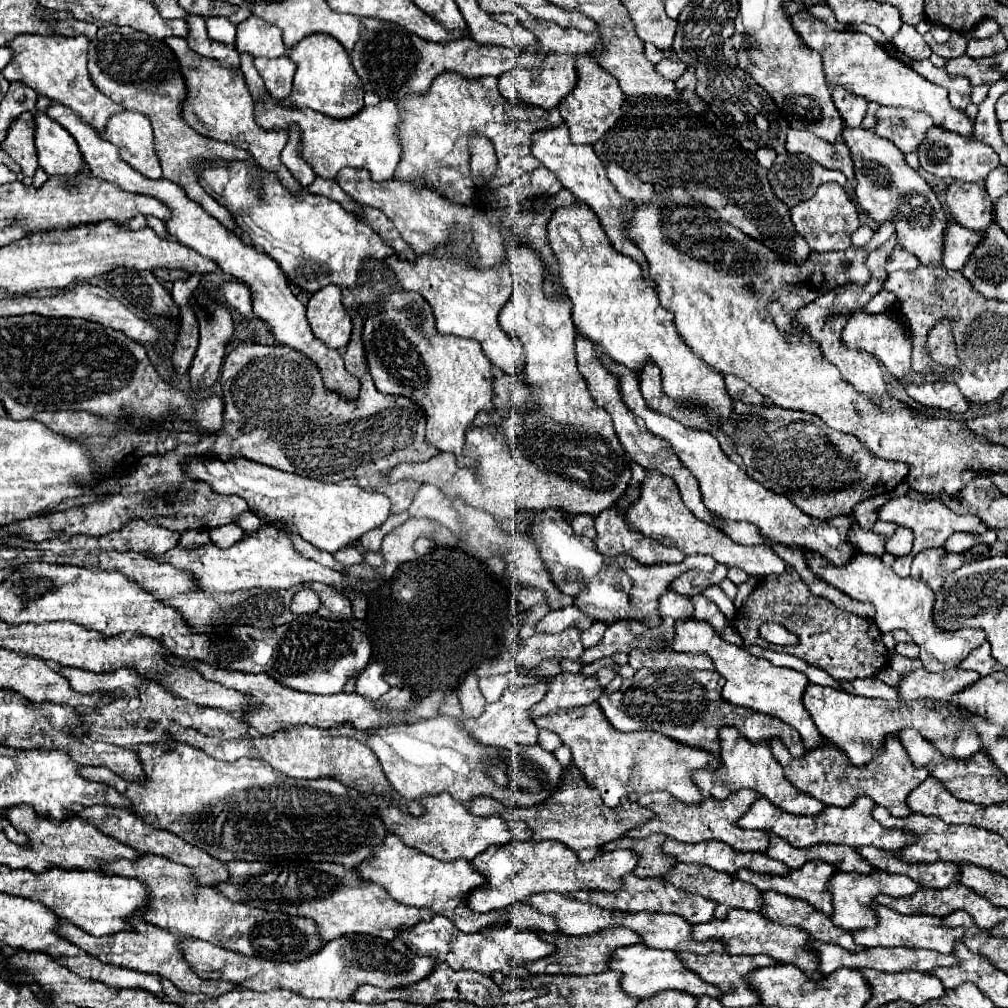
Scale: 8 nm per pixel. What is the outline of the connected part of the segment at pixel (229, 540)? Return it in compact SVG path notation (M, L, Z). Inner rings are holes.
M233 525L233 529L209 529L207 531L211 541L217 545L217 547L231 547L233 543L237 543L239 539L243 539L245 531L239 527L239 525Z

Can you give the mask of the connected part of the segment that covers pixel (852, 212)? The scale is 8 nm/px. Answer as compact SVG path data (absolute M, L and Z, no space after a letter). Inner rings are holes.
M823 183L813 199L791 207L791 221L813 251L845 251L851 247L851 233L859 227L859 211L841 185Z

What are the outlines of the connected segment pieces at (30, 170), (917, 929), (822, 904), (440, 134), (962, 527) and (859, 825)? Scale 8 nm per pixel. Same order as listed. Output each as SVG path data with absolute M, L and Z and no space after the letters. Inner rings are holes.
M23 113L11 127L7 129L7 139L3 139L1 149L21 165L23 175L33 177L37 169L37 155L35 155L35 125L33 125L33 113Z
M875 903L875 911L879 915L879 925L875 929L853 931L855 943L863 947L915 947L915 949L933 949L939 953L953 953L955 943L963 941L963 927L945 927L943 917L933 915L903 915L899 911L891 911L883 905Z
M815 859L811 863L805 863L801 869L793 869L785 877L755 873L749 869L737 871L735 875L741 881L759 887L761 891L777 891L787 897L805 899L815 909L823 911L825 915L831 915L831 911L833 911L829 879L831 879L831 875L835 875L835 867L831 867L831 863L823 863L823 861Z
M455 73L439 75L427 95L409 95L399 99L397 105L403 111L403 123L399 127L403 141L403 157L395 179L411 181L421 187L435 189L441 197L457 205L471 205L477 185L469 167L469 137L487 137L497 153L497 171L487 181L487 189L509 185L515 177L521 177L541 163L531 155L531 135L547 127L561 127L563 117L557 109L529 107L525 103L513 103L499 91L499 79L463 79Z
M911 495L893 497L879 509L879 519L881 521L893 521L897 525L905 525L915 533L913 551L909 555L905 555L905 557L899 557L893 563L893 571L897 571L901 577L909 575L911 561L919 551L929 549L929 547L941 547L947 541L947 537L951 537L953 533L959 533L959 531L963 531L963 533L983 533L987 529L973 515L957 515L957 513L953 513L939 497L919 497L919 499L911 499Z
M865 795L855 799L855 803L847 809L843 807L827 807L823 813L815 817L797 817L785 811L777 811L773 803L767 803L767 799L759 799L759 803L753 803L753 807L739 819L739 827L743 829L765 829L773 831L773 835L787 839L795 847L813 847L819 843L837 843L837 845L849 845L849 847L863 847L873 845L883 851L901 851L903 847L911 845L915 841L915 835L903 829L885 829L879 821L873 819L871 811L875 809L875 801L867 799Z

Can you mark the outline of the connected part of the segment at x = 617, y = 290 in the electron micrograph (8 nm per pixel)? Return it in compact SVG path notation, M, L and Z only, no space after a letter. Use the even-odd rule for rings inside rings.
M585 205L559 207L549 225L549 247L559 259L559 283L573 303L573 323L577 331L589 337L605 355L631 371L641 373L645 363L657 363L661 369L663 391L667 397L687 403L713 425L731 419L733 401L725 387L723 375L707 367L675 331L673 315L661 307L657 291L641 279L641 265L631 257L619 255L607 243L599 219Z

